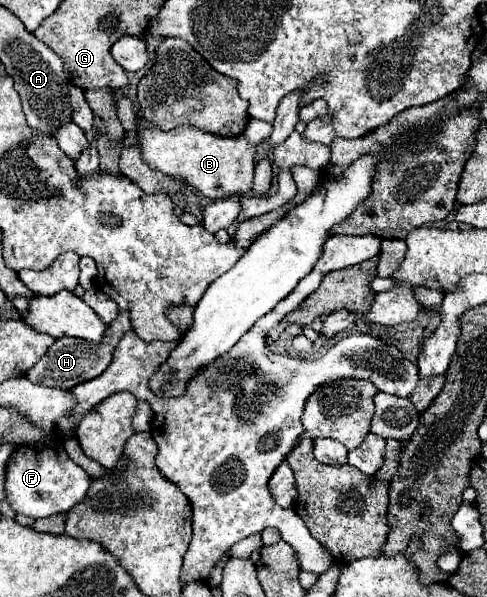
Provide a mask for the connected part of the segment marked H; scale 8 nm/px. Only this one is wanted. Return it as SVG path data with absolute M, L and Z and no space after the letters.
M120 313L116 317L116 321L106 329L102 341L98 341L98 343L92 343L92 341L86 343L86 339L76 339L76 337L60 337L60 339L56 339L48 347L48 351L44 353L44 357L26 373L26 377L32 383L36 383L36 385L62 387L62 389L70 389L74 385L90 381L90 379L102 375L108 369L108 365L112 363L112 353L114 353L118 341L124 337L126 331L130 331L128 315Z

